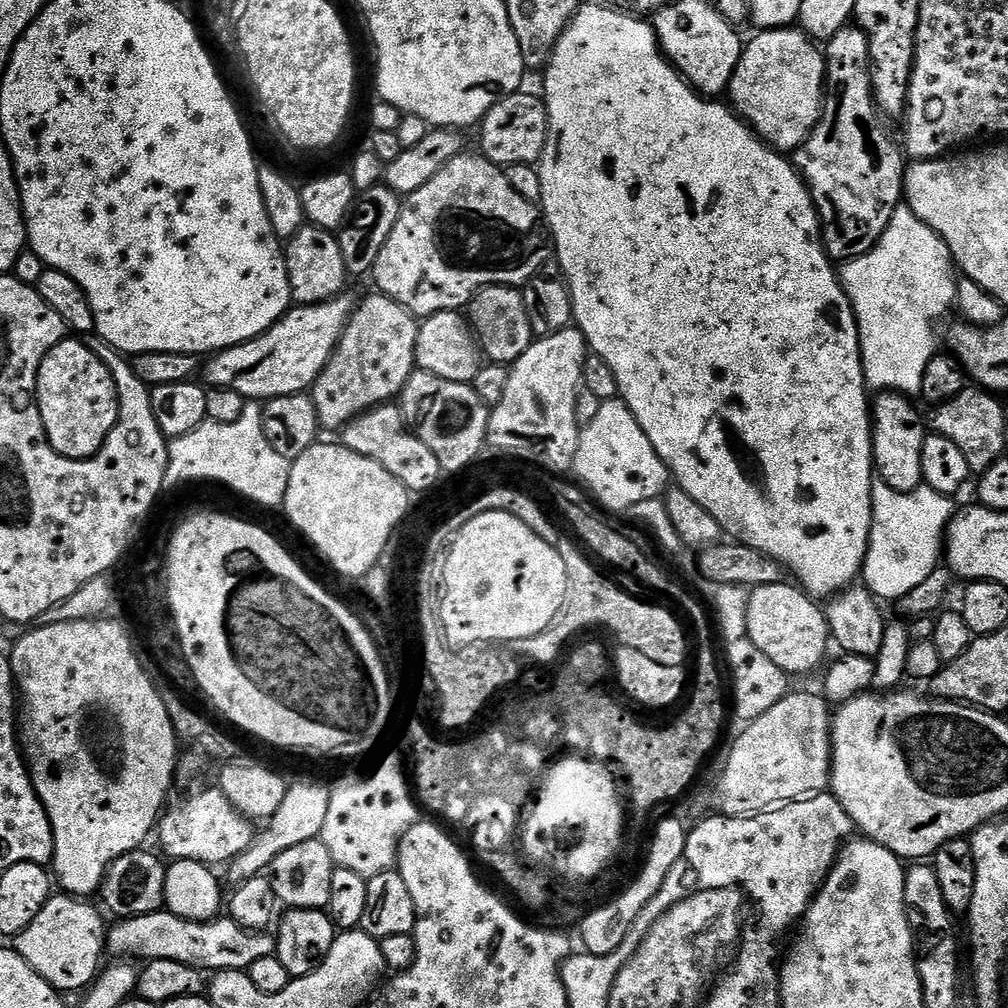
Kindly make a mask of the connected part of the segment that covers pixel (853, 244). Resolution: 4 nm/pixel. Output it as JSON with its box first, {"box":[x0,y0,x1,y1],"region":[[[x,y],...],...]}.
{"box":[794,26,906,262],"region":[[[855,26],[843,28],[838,30],[838,34],[834,34],[834,38],[826,41],[822,51],[826,69],[824,114],[812,133],[802,142],[802,146],[796,149],[794,163],[808,186],[808,193],[812,195],[816,215],[820,218],[824,233],[824,247],[833,261],[843,262],[869,252],[878,242],[878,238],[882,238],[894,210],[901,207],[906,159],[900,153],[899,146],[888,137],[883,124],[885,121],[872,94],[868,35]]]}

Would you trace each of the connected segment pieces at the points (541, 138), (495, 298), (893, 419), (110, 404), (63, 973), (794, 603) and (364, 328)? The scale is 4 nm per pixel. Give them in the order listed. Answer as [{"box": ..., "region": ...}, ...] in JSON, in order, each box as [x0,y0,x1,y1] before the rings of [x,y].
[{"box":[478,90,548,166],"region":[[[521,90],[503,96],[492,109],[484,115],[478,125],[480,131],[479,151],[491,164],[507,166],[509,164],[535,165],[544,153],[548,137],[548,111],[539,95],[531,96],[527,90]]]},{"box":[466,284,534,365],"region":[[[489,284],[488,287],[480,289],[466,306],[466,319],[475,335],[476,343],[480,345],[481,353],[493,364],[515,365],[516,360],[522,358],[522,354],[526,354],[534,339],[530,320],[526,314],[524,293],[512,286]]]},{"box":[871,392,926,492],"region":[[[882,392],[871,401],[872,458],[879,479],[899,492],[909,492],[924,484],[922,446],[926,435],[926,420],[920,417],[913,401],[899,392]]]},{"box":[36,336,120,460],"region":[[[72,336],[54,345],[40,363],[39,372],[36,375],[36,400],[39,402],[39,413],[42,414],[48,444],[59,456],[71,460],[88,460],[96,456],[97,450],[104,444],[110,430],[120,417],[117,384],[109,368],[88,348],[85,341]]]},{"box":[14,894,106,994],"region":[[[71,894],[53,895],[38,910],[38,918],[14,938],[18,955],[26,958],[32,969],[61,994],[87,989],[102,968],[100,955],[106,952],[106,923],[100,917],[101,909],[88,903],[92,902]]]},{"box":[746,583,830,677],"region":[[[791,583],[751,589],[748,592],[746,622],[754,646],[758,646],[758,650],[762,650],[762,654],[766,654],[774,666],[796,677],[803,672],[812,672],[820,663],[825,663],[824,655],[830,645],[830,633],[825,609],[821,606],[819,608],[816,605],[819,603],[813,597]]]},{"box":[310,294,420,434],"region":[[[383,294],[375,295],[368,296],[361,304],[359,301],[355,305],[352,317],[348,320],[344,333],[340,336],[340,341],[330,362],[326,362],[322,374],[318,374],[318,378],[312,383],[310,389],[321,429],[329,428],[335,434],[347,427],[357,416],[380,405],[387,405],[389,402],[395,401],[403,392],[412,373],[417,371],[416,343],[420,329],[417,317],[412,316],[410,310],[406,310],[406,306],[394,302],[394,298]]]}]

